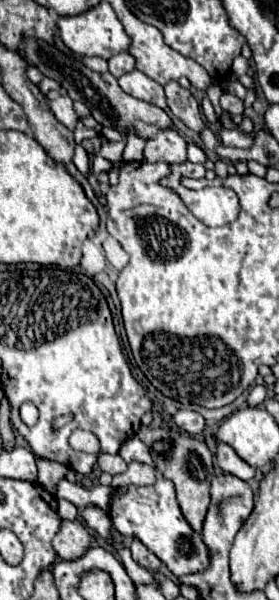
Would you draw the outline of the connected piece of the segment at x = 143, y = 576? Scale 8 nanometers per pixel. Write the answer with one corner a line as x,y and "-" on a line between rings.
120,547
120,549
118,549
118,557
120,557
120,561
122,561
122,565
124,565
126,573
130,575
130,579
132,579
134,583
154,583
152,573
150,573
148,569
144,569
142,565
138,565
138,563
130,557
128,549

